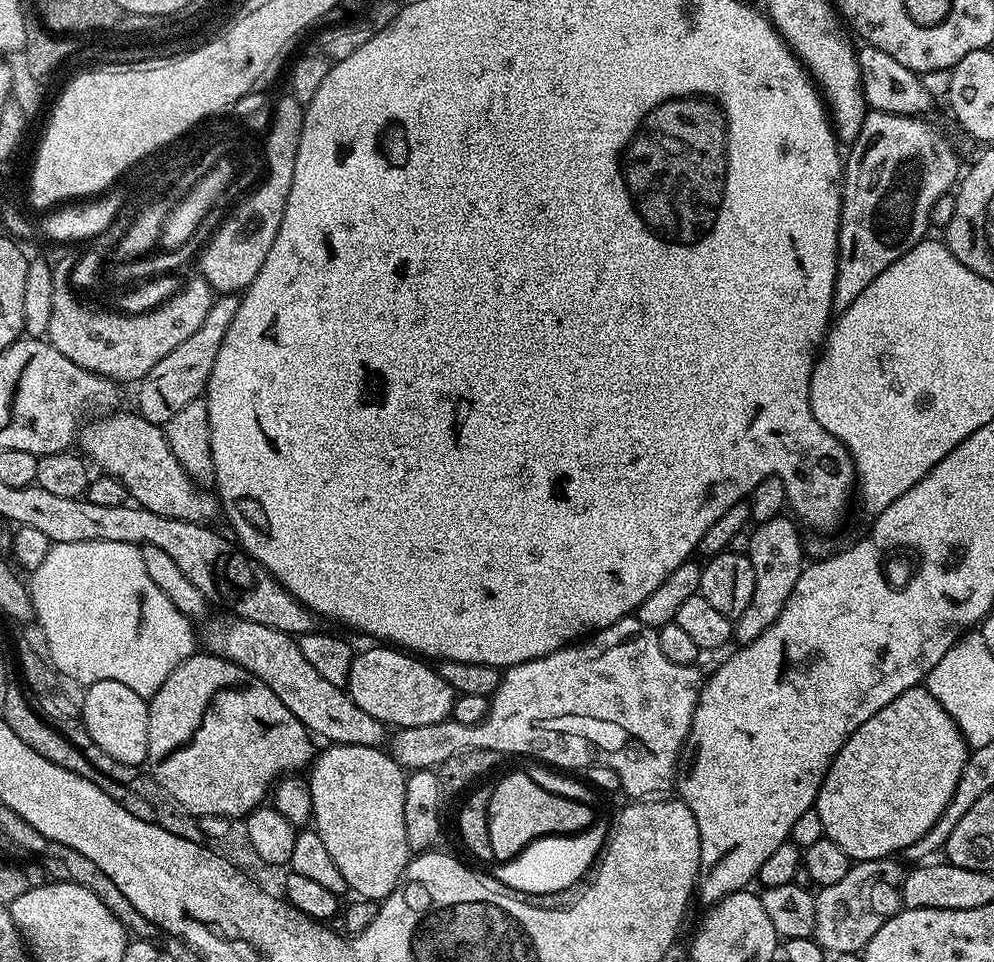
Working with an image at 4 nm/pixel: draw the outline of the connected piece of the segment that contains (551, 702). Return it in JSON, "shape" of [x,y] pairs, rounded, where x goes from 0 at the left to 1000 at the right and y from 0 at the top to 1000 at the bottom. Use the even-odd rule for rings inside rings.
{"shape":[[[639,639],[627,640],[587,667],[576,667],[545,684],[506,695],[503,712],[491,729],[491,740],[479,753],[466,753],[452,746],[433,755],[397,758],[392,765],[392,784],[407,800],[442,799],[446,790],[471,778],[540,786],[559,798],[588,800],[594,794],[609,794],[620,801],[625,820],[635,830],[668,825],[681,810],[700,727],[704,725],[706,702],[702,695],[695,690],[674,688],[674,684],[666,680],[666,672],[662,672],[659,653],[652,653]]]}

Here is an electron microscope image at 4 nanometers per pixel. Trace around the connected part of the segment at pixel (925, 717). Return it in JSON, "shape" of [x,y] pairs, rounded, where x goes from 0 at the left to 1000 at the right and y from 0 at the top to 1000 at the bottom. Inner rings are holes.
{"shape":[[[923,713],[903,721],[903,726],[899,726],[899,730],[895,730],[895,734],[887,734],[887,738],[883,738],[883,742],[879,742],[879,746],[867,751],[867,755],[863,755],[863,759],[859,759],[859,763],[855,763],[855,767],[851,767],[847,780],[843,780],[843,784],[823,821],[823,830],[819,837],[823,850],[827,850],[830,870],[837,873],[839,879],[847,879],[847,884],[851,884],[853,893],[858,896],[888,894],[908,887],[910,881],[924,875],[924,871],[928,871],[928,867],[932,867],[932,863],[936,863],[936,859],[940,859],[940,854],[944,854],[944,850],[952,842],[956,830],[960,830],[960,821],[964,817],[964,809],[968,809],[968,796],[972,796],[975,781],[975,775],[964,759],[960,746],[948,736],[944,726],[940,726],[940,721],[934,719],[933,714]]]}

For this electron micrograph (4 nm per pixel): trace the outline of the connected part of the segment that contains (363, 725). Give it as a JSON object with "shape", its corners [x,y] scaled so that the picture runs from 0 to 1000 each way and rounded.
{"shape":[[[232,638],[221,639],[225,640],[217,640],[214,644],[204,646],[206,647],[205,661],[203,657],[204,673],[213,681],[235,688],[252,701],[259,703],[264,709],[268,709],[268,713],[272,713],[272,717],[276,717],[276,721],[284,726],[284,734],[288,734],[288,738],[292,738],[296,746],[303,748],[315,766],[323,765],[324,768],[330,769],[326,771],[334,773],[355,773],[373,778],[383,777],[391,768],[391,758],[385,751],[368,742],[368,738],[363,738],[360,730],[353,728],[346,715],[336,713],[336,709],[328,709],[328,705],[324,705],[324,701],[320,701],[320,696],[316,696],[316,692],[308,688],[308,680],[304,680],[299,662],[289,661],[284,655],[276,655],[272,651],[264,651],[264,647],[252,647],[247,642]]]}

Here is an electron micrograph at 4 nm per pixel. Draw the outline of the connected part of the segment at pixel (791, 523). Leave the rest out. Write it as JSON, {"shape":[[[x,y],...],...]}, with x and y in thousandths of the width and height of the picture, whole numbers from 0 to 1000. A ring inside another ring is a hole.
{"shape":[[[786,534],[756,550],[752,578],[759,588],[759,619],[751,629],[751,634],[746,634],[746,638],[738,644],[738,661],[744,669],[754,669],[763,663],[763,659],[767,659],[767,655],[771,655],[771,651],[781,646],[783,638],[787,638],[787,630],[791,630],[791,622],[795,622],[799,608],[811,589],[809,565],[805,562],[805,553],[801,548],[802,542],[796,535]]]}

